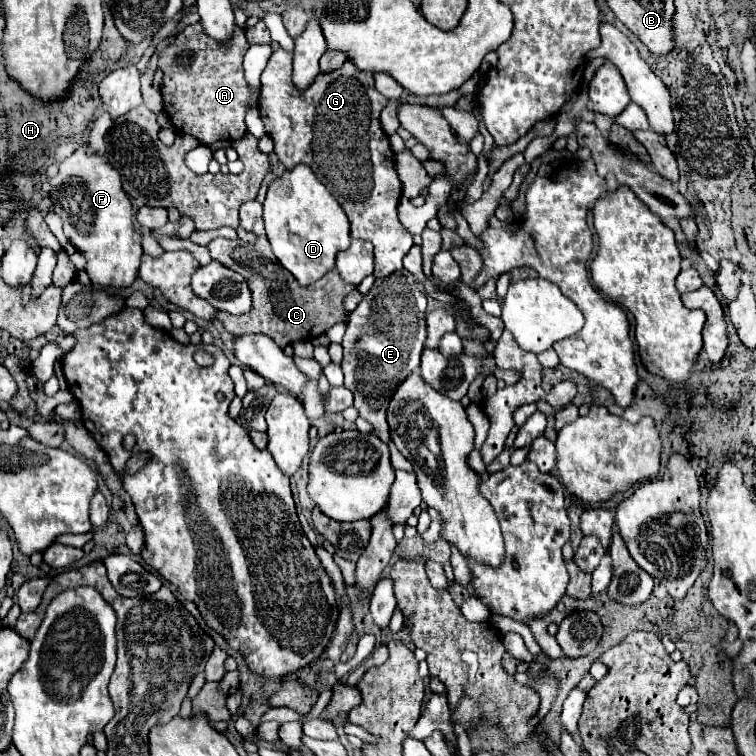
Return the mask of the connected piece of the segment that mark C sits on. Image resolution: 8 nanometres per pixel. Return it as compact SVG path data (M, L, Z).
M251 200L245 202L239 210L241 216L241 226L247 232L253 232L257 236L255 244L243 242L239 238L235 240L225 240L225 238L215 238L209 244L211 258L225 264L227 268L239 272L245 276L251 294L253 294L253 308L249 314L243 316L231 316L225 312L217 312L219 322L225 326L227 332L233 336L237 334L267 334L277 342L279 348L285 348L287 344L295 340L313 340L321 334L325 334L333 324L343 322L347 324L347 312L343 310L343 298L355 290L355 286L345 286L341 282L341 276L337 270L331 270L325 274L321 280L317 280L311 286L299 286L297 280L279 264L279 260L271 254L271 246L267 242L265 230L263 230L263 218L261 218L261 202Z

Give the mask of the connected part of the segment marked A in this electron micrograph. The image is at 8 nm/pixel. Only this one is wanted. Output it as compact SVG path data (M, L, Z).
M199 22L189 24L169 46L159 50L157 64L163 72L163 114L175 130L197 138L205 146L217 140L235 142L247 132L245 110L257 100L243 76L243 56L247 50L249 42L243 28L237 28L233 38L221 46L203 32Z

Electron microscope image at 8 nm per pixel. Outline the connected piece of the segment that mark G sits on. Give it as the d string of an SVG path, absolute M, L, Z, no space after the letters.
M285 50L273 52L267 62L267 68L261 74L261 94L259 94L259 112L265 124L265 132L275 142L275 154L285 164L287 170L293 170L297 164L309 166L317 180L327 186L327 190L337 198L345 210L351 224L351 238L367 240L375 246L375 280L401 270L403 256L413 246L413 236L399 222L399 198L401 198L401 180L395 172L393 150L389 146L387 134L381 128L379 114L387 106L387 98L377 92L373 84L373 74L353 70L351 62L345 62L341 70L331 74L319 74L309 90L297 90L291 82L291 54Z

